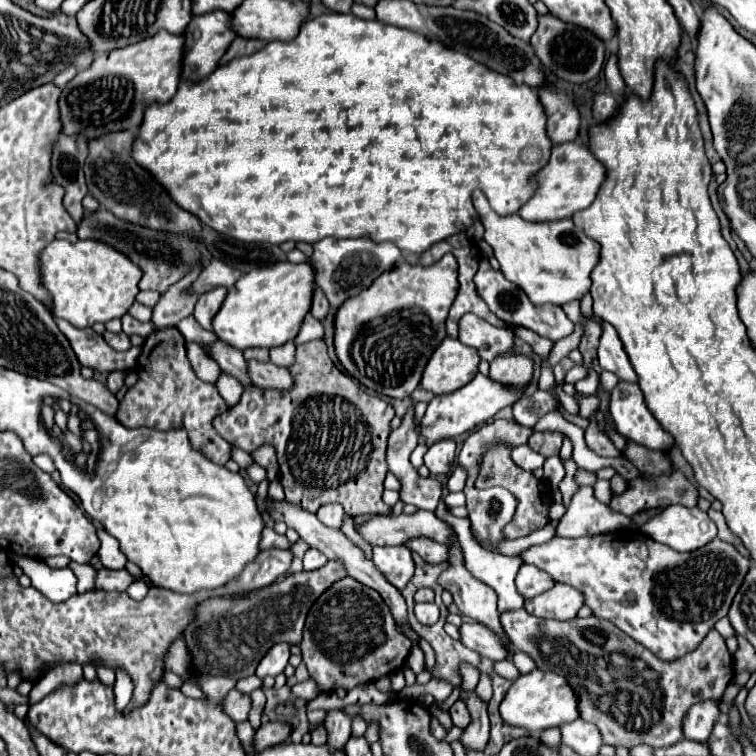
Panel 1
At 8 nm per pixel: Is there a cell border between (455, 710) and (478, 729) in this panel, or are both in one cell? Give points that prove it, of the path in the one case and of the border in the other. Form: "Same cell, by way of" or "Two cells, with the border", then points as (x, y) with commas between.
Two cells, with the border (461, 699), (465, 701), (465, 704), (467, 705), (467, 708), (470, 712), (470, 722), (467, 728), (465, 729)

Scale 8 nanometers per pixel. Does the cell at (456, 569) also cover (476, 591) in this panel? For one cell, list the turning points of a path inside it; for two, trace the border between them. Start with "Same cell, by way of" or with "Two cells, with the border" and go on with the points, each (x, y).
Same cell, by way of (474, 588)

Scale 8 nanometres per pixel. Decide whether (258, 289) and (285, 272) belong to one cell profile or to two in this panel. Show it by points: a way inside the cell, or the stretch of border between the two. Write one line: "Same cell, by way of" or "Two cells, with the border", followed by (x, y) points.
Same cell, by way of (272, 286)

